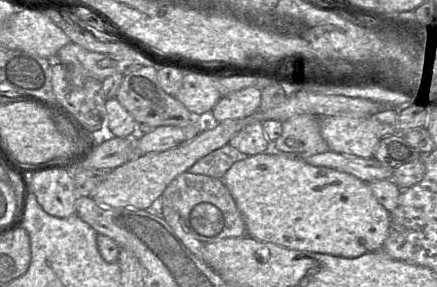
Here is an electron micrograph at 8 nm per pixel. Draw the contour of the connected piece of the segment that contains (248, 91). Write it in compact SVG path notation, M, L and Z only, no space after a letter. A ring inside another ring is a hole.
M248 87L221 97L211 113L218 123L243 119L259 109L260 100L261 91Z

